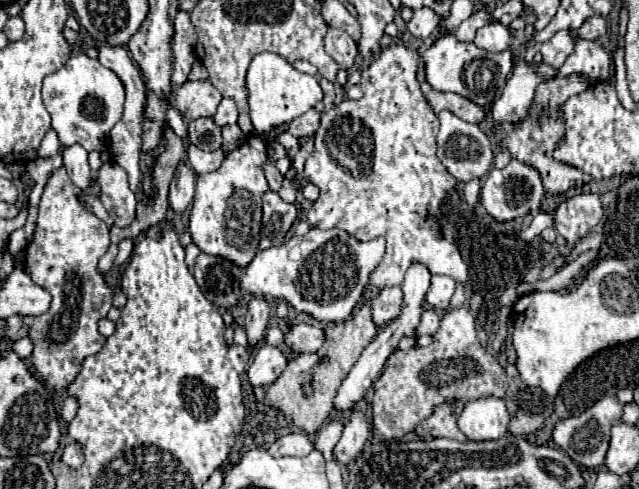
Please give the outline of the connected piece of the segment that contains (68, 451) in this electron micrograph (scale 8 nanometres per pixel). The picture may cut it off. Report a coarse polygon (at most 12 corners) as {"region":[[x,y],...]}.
{"region":[[68,443],[62,461],[74,469],[84,463],[82,447]]}

